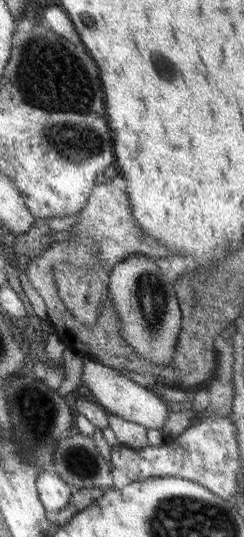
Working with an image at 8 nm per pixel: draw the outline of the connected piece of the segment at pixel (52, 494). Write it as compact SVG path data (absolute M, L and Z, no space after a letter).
M35 467L35 470L37 470L37 478L35 478L37 500L47 512L64 512L69 502L69 494L73 490L70 490L69 486L56 474L41 472L41 467Z

